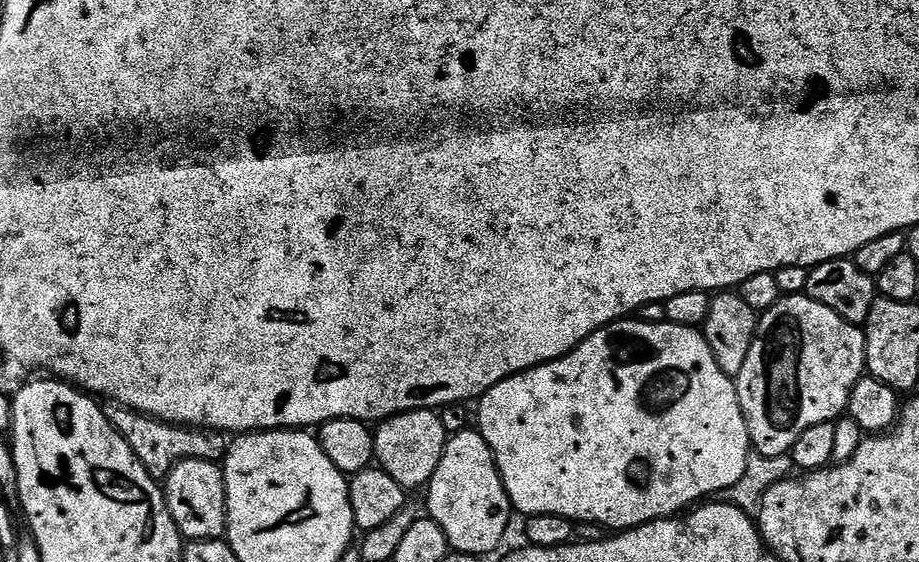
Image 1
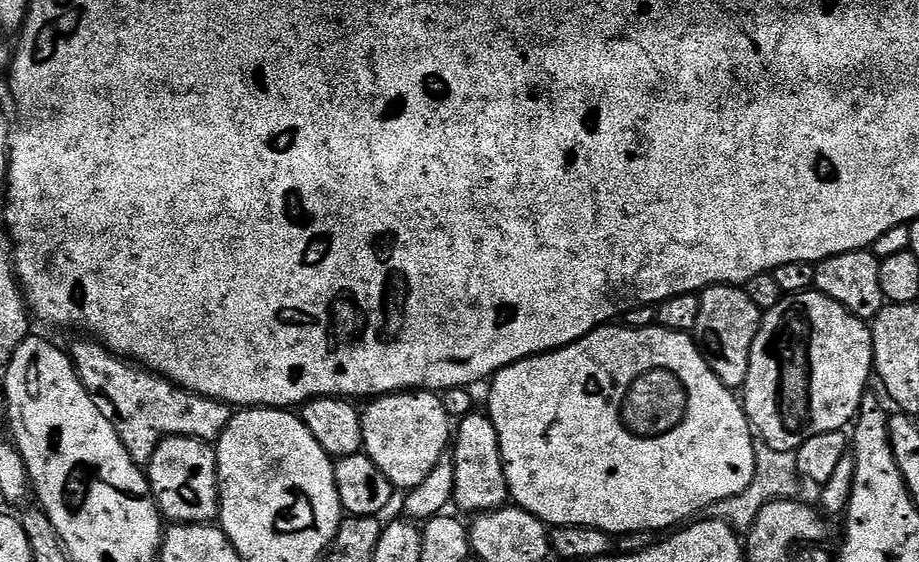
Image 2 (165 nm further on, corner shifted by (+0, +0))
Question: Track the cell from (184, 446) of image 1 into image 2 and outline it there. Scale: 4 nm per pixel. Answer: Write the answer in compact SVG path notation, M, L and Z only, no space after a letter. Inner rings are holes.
M84 339L88 340L80 340L70 348L78 378L90 394L94 406L98 406L110 426L114 426L118 438L122 438L122 446L126 446L136 464L147 466L156 447L166 438L189 436L195 440L215 442L226 426L230 426L234 415L233 405L187 392L155 372L109 352L99 340Z

